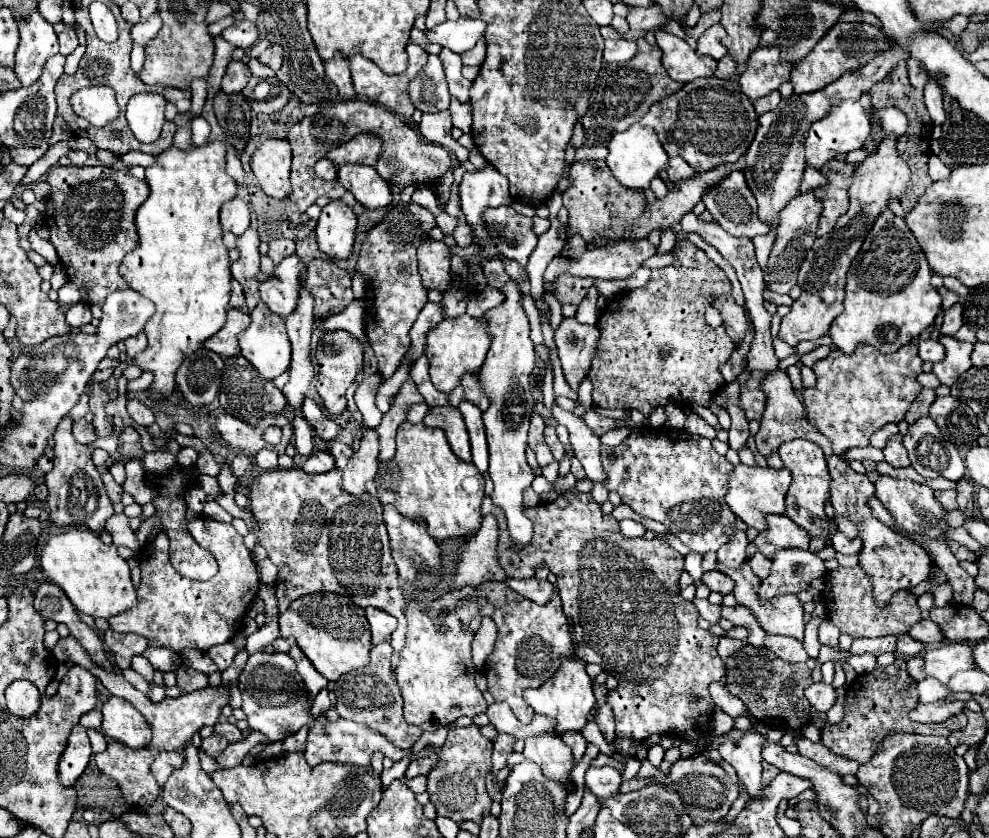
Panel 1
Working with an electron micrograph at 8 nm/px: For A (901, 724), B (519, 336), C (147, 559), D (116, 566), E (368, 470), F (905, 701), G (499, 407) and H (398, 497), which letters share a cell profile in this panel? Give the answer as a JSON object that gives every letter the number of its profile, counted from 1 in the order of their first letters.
{"A":1,"B":2,"C":3,"D":4,"E":5,"F":1,"G":2,"H":6}

